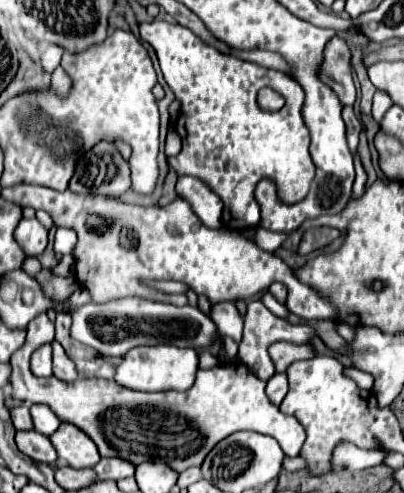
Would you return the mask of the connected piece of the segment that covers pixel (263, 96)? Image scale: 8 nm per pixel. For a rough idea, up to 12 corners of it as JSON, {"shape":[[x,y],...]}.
{"shape":[[270,88],[258,92],[258,106],[276,112],[284,98]]}

